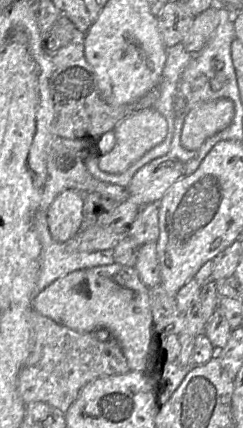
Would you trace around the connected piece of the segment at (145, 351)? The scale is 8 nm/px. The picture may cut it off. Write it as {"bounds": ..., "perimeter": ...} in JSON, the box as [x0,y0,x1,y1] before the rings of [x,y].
{"bounds":[33,262,158,374],"perimeter":[[[114,262],[73,271],[39,292],[33,300],[33,308],[75,331],[108,329],[118,341],[130,370],[144,374],[153,370],[158,335],[154,329],[148,287],[134,267]]]}

